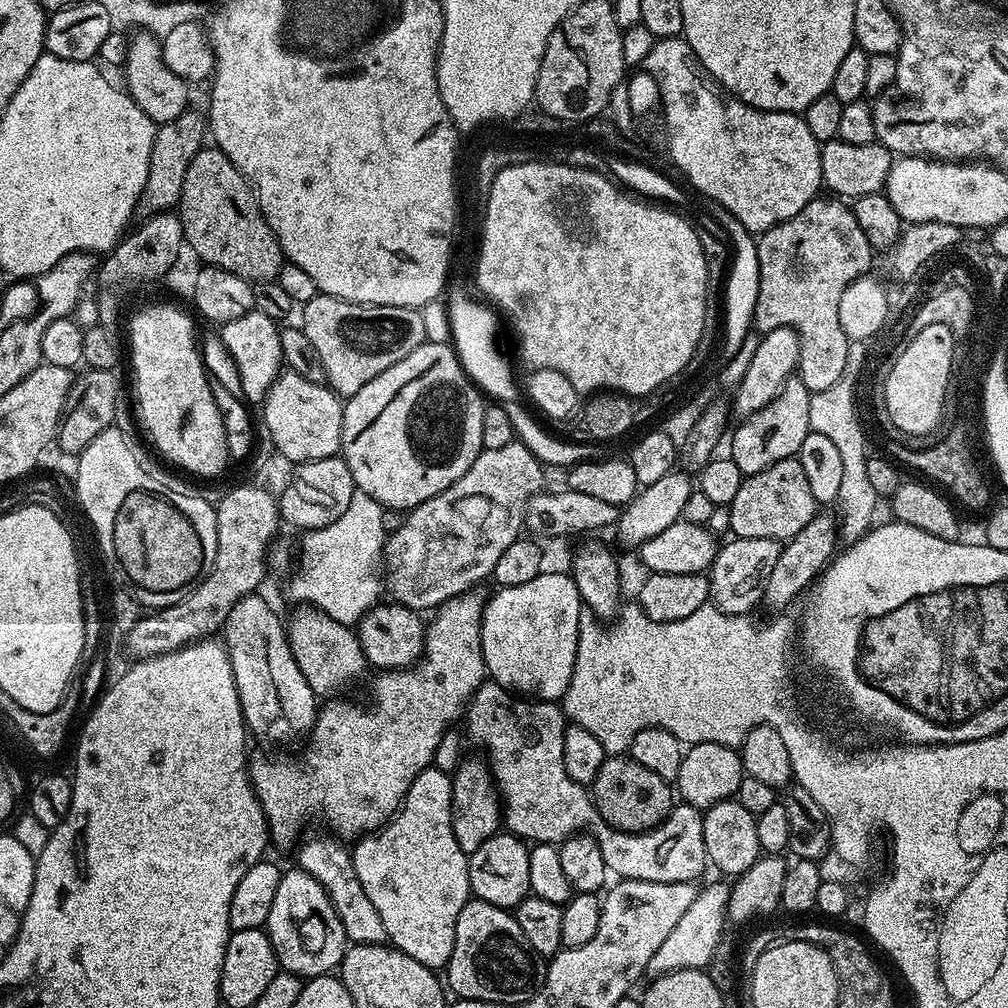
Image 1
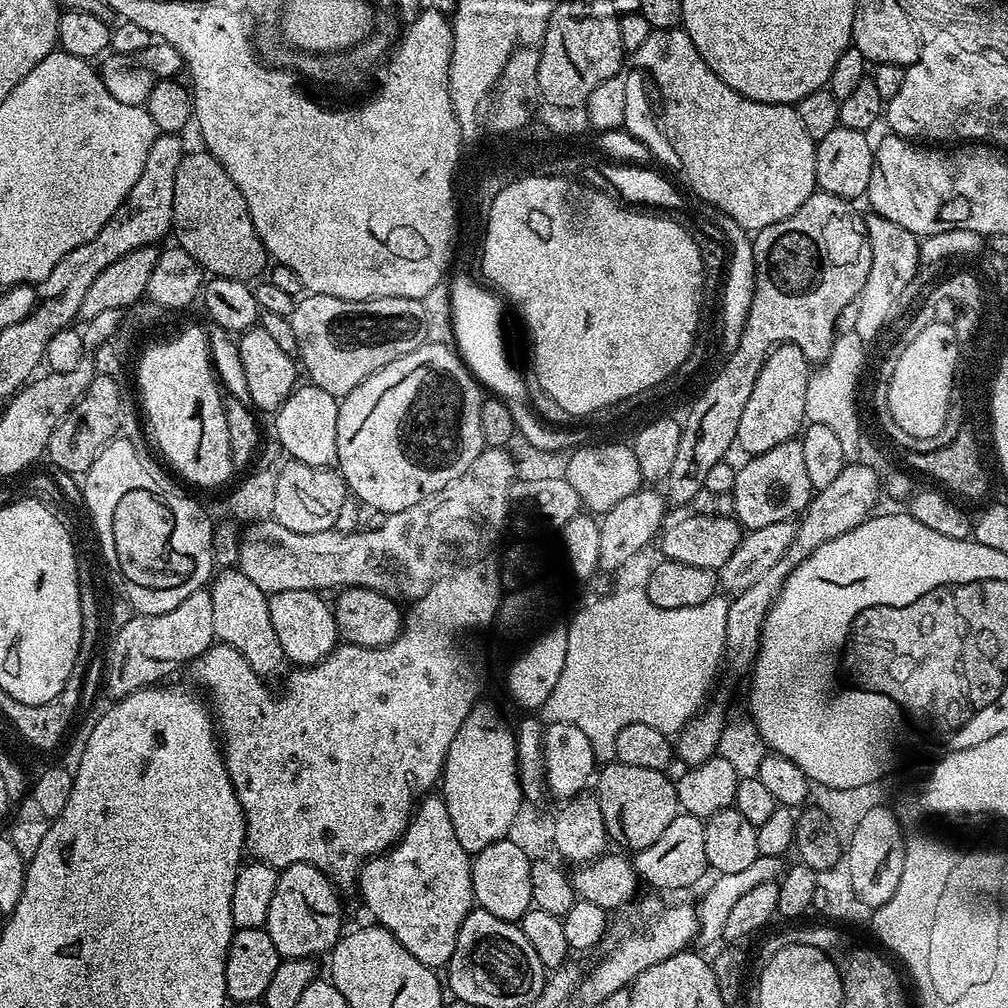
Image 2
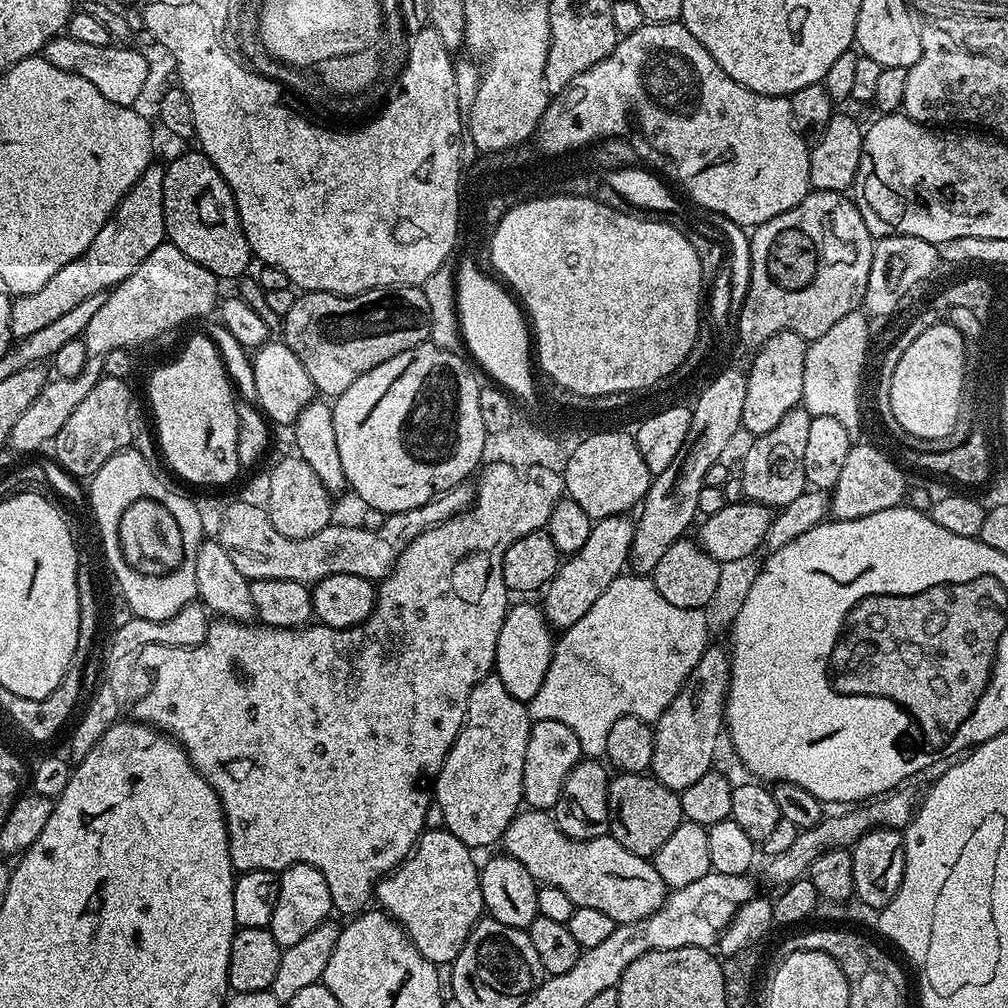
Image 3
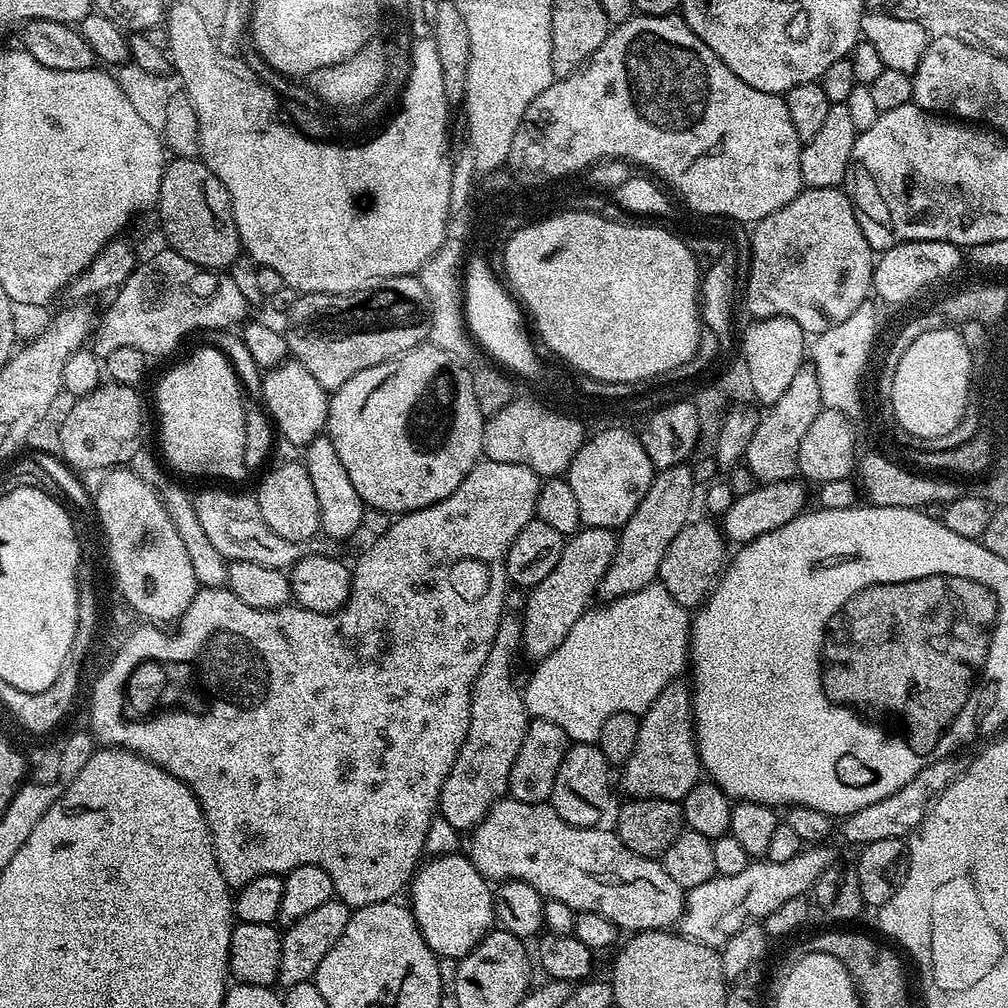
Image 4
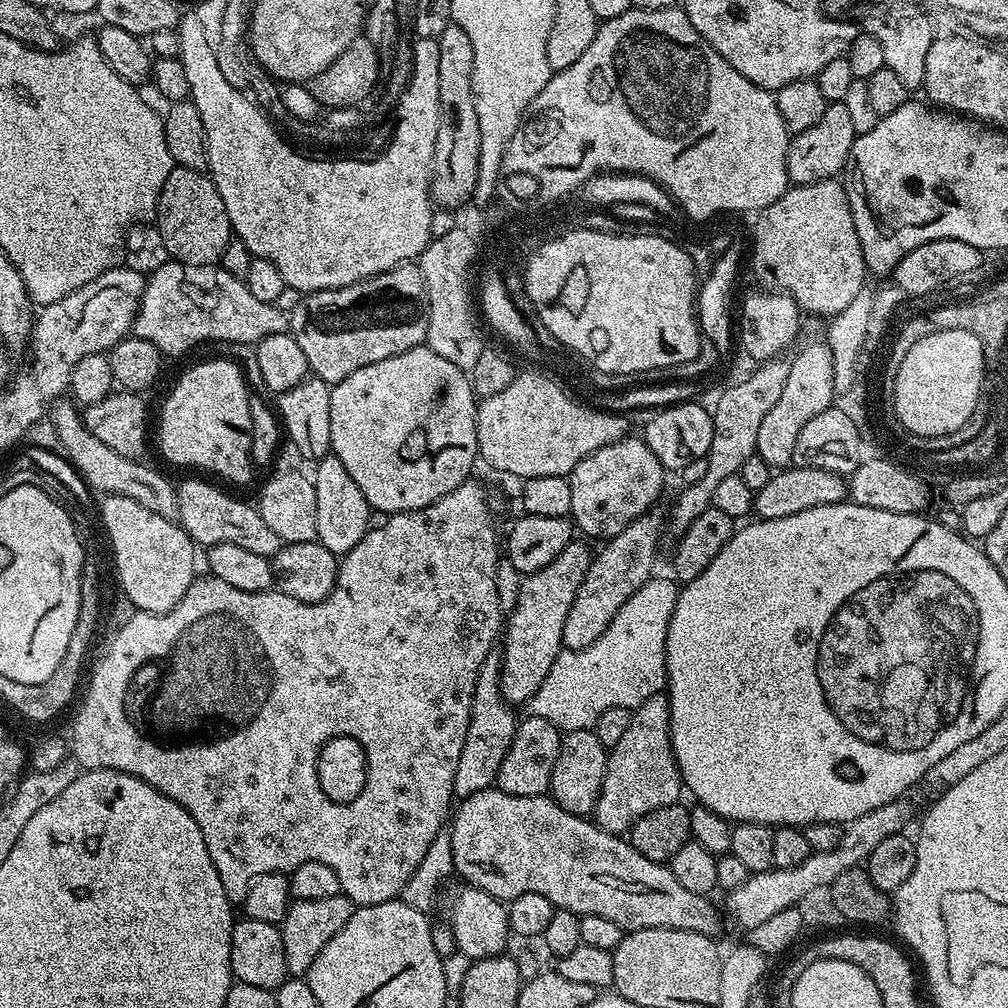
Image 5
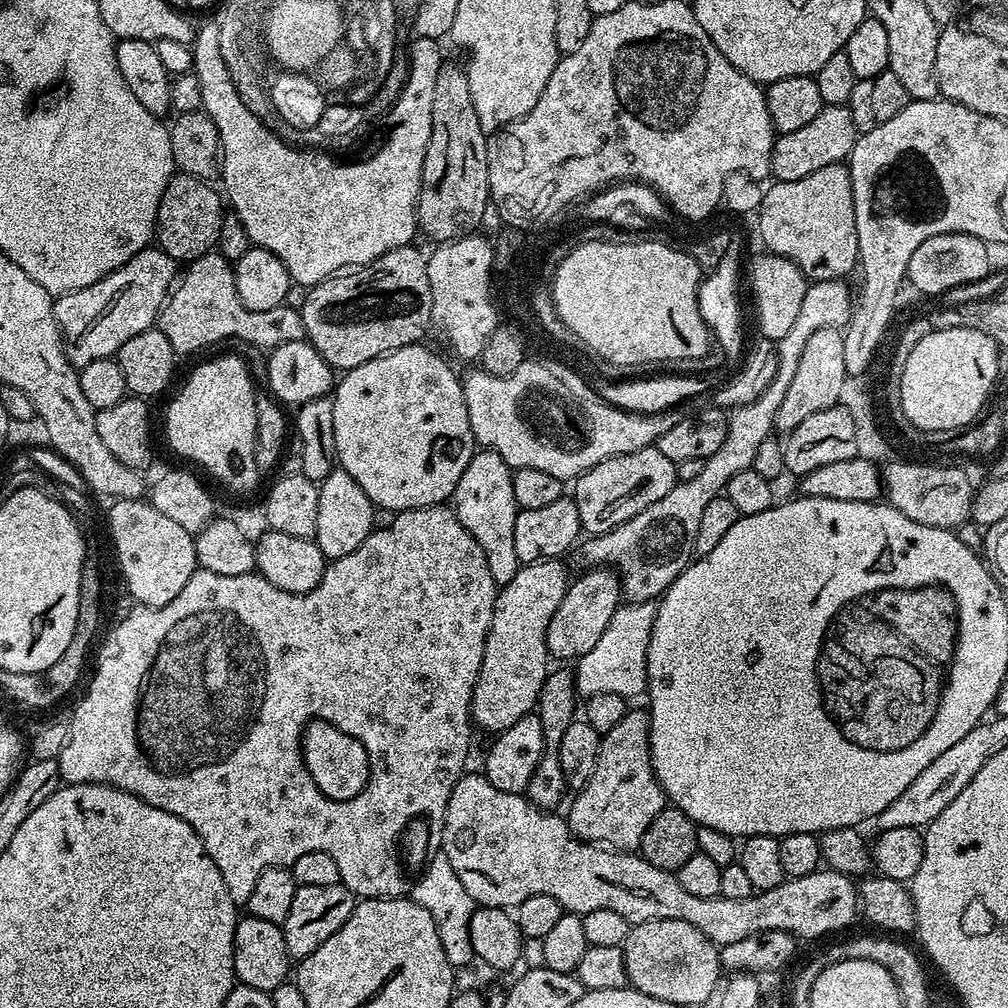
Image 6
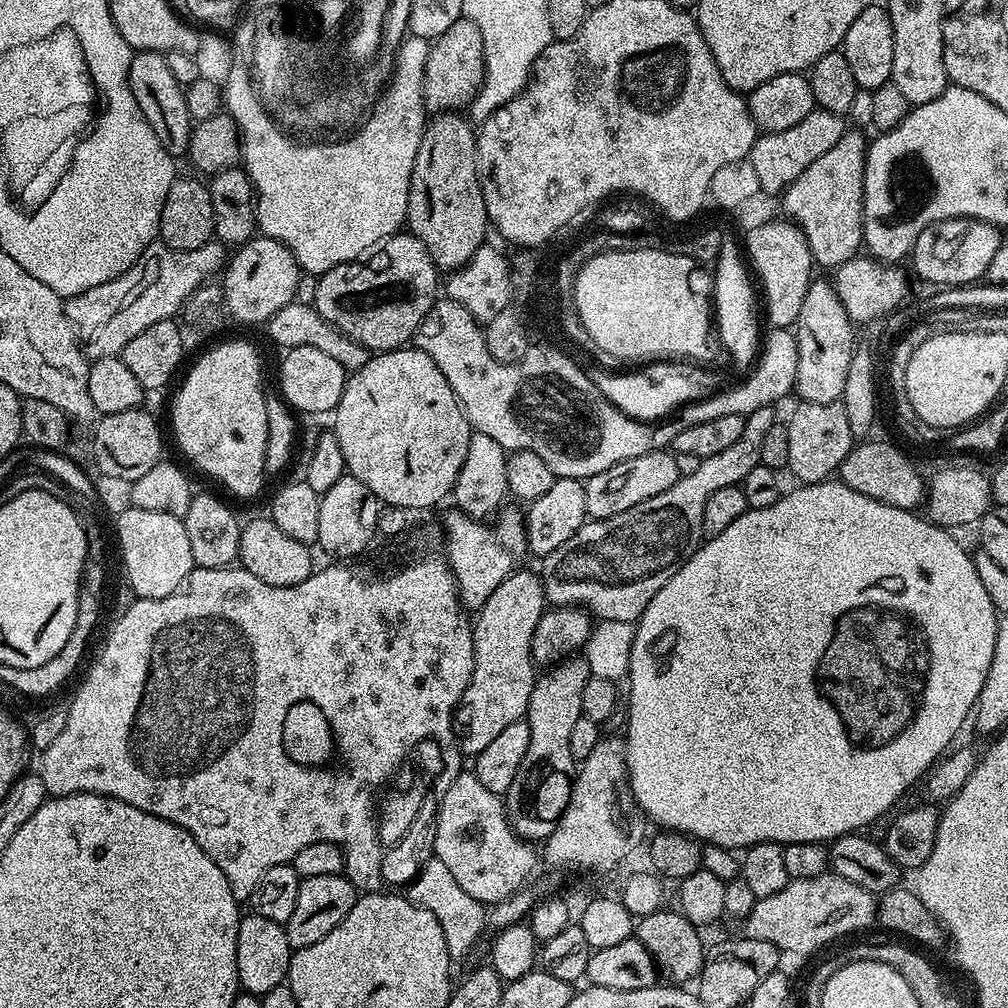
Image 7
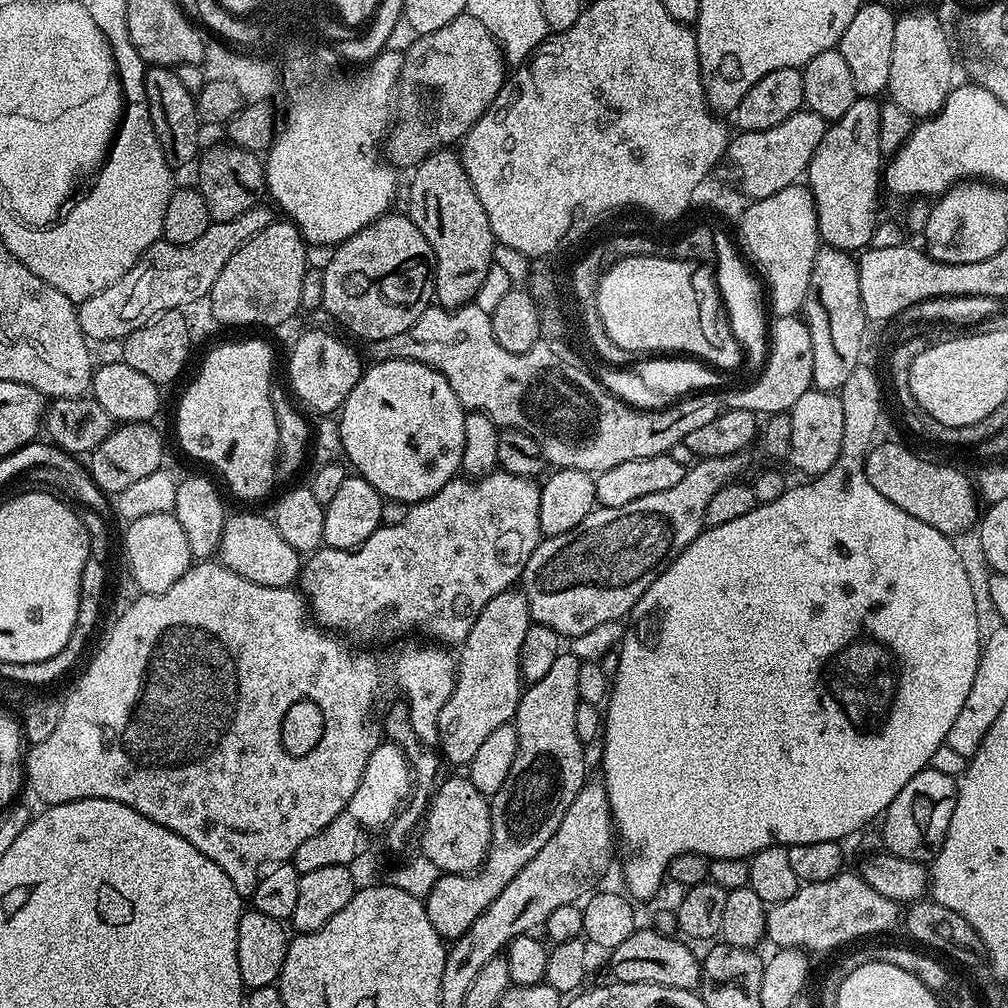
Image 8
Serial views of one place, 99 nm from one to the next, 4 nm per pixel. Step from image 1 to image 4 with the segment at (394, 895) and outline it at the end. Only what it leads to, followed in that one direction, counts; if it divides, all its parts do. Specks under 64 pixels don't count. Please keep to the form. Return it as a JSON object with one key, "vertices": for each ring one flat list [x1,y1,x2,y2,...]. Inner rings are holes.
{"vertices":[[436,854,425,859,410,881,412,917,420,927,426,946,437,957,449,956,452,962,472,952,493,931,496,920,494,888,472,864,467,855]]}

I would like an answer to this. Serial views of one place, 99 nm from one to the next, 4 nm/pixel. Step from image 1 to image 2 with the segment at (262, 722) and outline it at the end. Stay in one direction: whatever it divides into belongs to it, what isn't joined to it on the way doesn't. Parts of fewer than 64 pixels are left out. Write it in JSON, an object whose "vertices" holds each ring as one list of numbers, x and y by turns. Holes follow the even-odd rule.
{"vertices":[[228,566,215,573,210,584,212,605,214,606,214,634,222,644,229,644,262,678,269,678,280,667,286,664,282,642,278,642,278,634,274,634,274,626,270,626,270,606,268,596,246,574,235,567]]}

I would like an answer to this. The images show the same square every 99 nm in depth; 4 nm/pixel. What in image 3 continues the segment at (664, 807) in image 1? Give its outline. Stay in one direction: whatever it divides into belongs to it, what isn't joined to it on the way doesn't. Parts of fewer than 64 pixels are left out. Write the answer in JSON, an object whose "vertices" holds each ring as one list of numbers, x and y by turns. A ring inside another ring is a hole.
{"vertices":[[622,772,608,782,608,830,630,854,655,857,666,838,684,823,680,793,662,786,655,776,643,772]]}

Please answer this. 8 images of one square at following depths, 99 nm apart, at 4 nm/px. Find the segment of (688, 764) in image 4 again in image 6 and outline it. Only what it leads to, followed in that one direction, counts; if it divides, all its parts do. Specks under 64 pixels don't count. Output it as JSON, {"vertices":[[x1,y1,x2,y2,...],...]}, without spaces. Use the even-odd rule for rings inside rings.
{"vertices":[[629,710,612,729,603,733,598,750,598,766,590,782,575,793,572,809,566,812,568,829,577,840,607,846,613,850,636,850,646,834,646,826,666,807,666,797,652,773,650,722,647,711]]}

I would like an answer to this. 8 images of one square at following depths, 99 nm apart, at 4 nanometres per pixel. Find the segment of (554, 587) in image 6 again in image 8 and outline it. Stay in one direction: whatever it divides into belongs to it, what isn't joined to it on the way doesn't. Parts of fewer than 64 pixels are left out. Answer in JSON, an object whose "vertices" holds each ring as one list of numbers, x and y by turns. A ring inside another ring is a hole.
{"vertices":[[509,590,484,604,478,622,474,622,470,634,459,645,456,688,446,706,442,706,442,714,438,714,438,748,447,763,449,760,466,766,491,732,498,730,498,726,513,723,522,691,522,638,526,638,531,623,533,618,523,591]]}

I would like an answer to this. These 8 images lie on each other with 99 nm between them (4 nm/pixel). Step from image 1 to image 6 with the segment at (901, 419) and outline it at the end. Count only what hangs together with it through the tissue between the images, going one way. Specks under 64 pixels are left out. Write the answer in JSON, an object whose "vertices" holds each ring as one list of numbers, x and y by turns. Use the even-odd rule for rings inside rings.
{"vertices":[[975,328,935,329,910,351,910,356,904,361,905,369,898,375,898,387,902,414,916,430,921,433,955,433,963,430,964,420,968,420,968,416,972,416,972,412,980,408,980,403,984,401,984,392,988,392,992,384,992,372,996,372,996,352,992,352,993,344,988,344,988,340,984,338,985,335]]}

